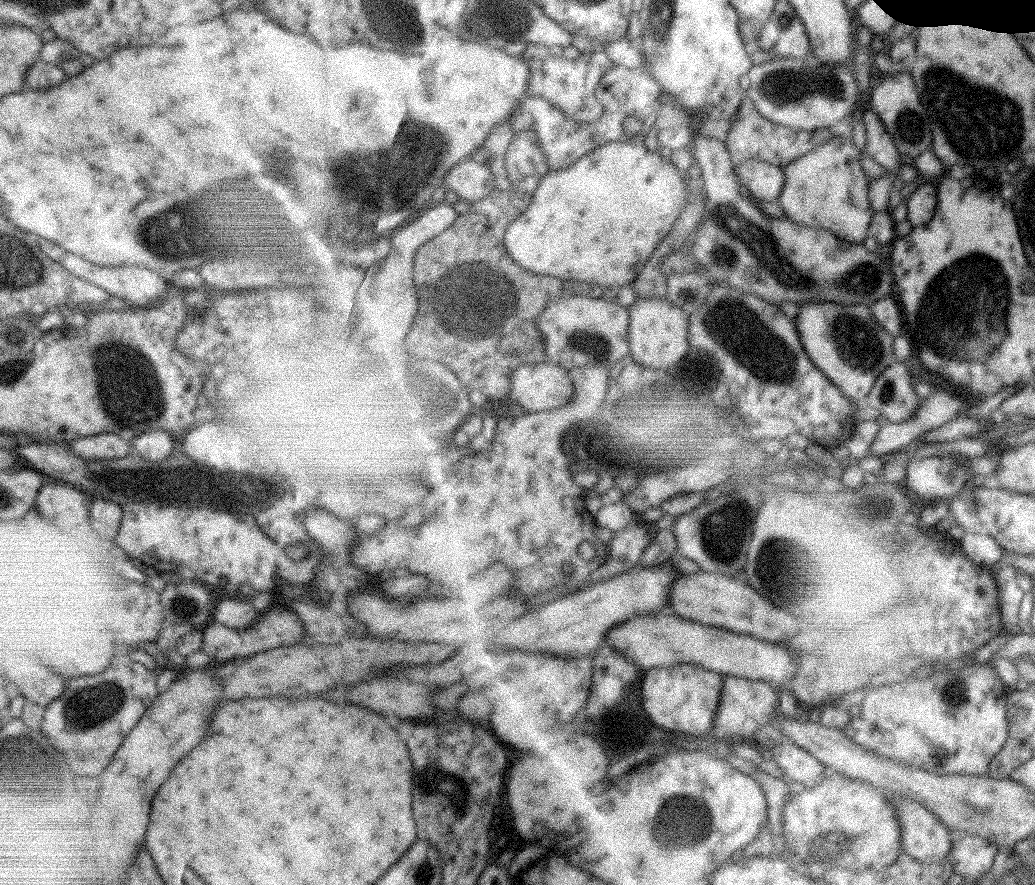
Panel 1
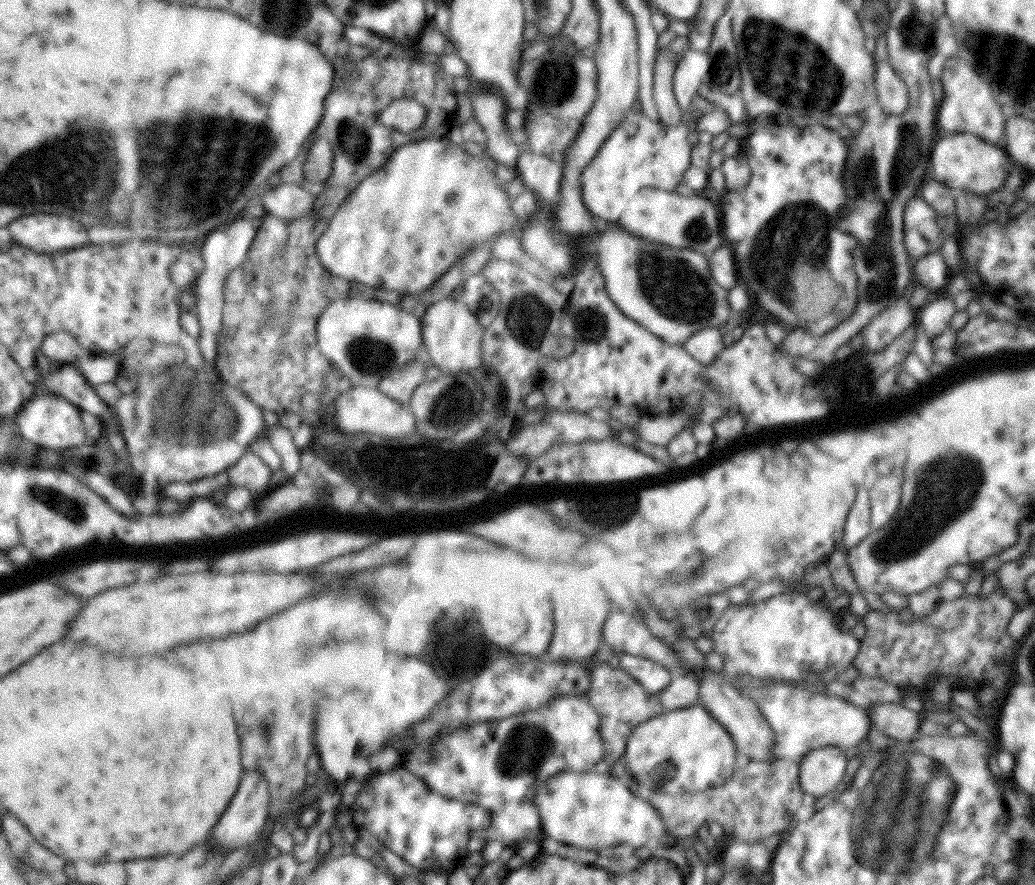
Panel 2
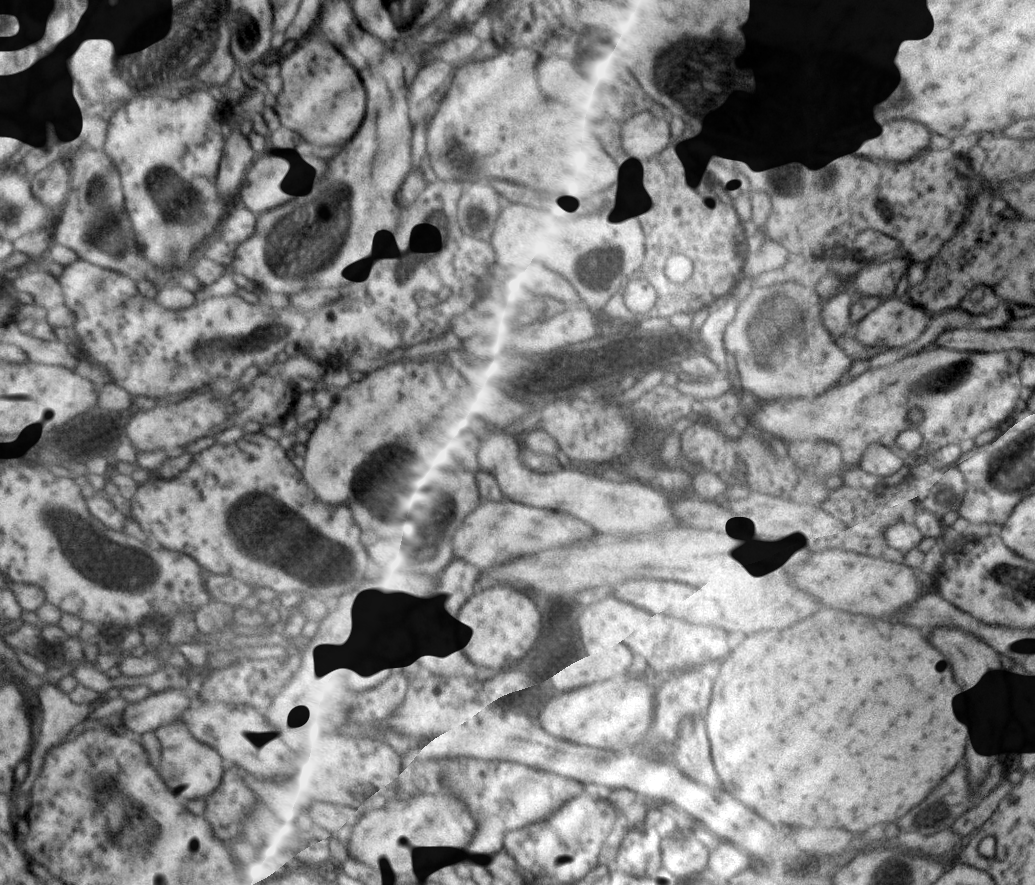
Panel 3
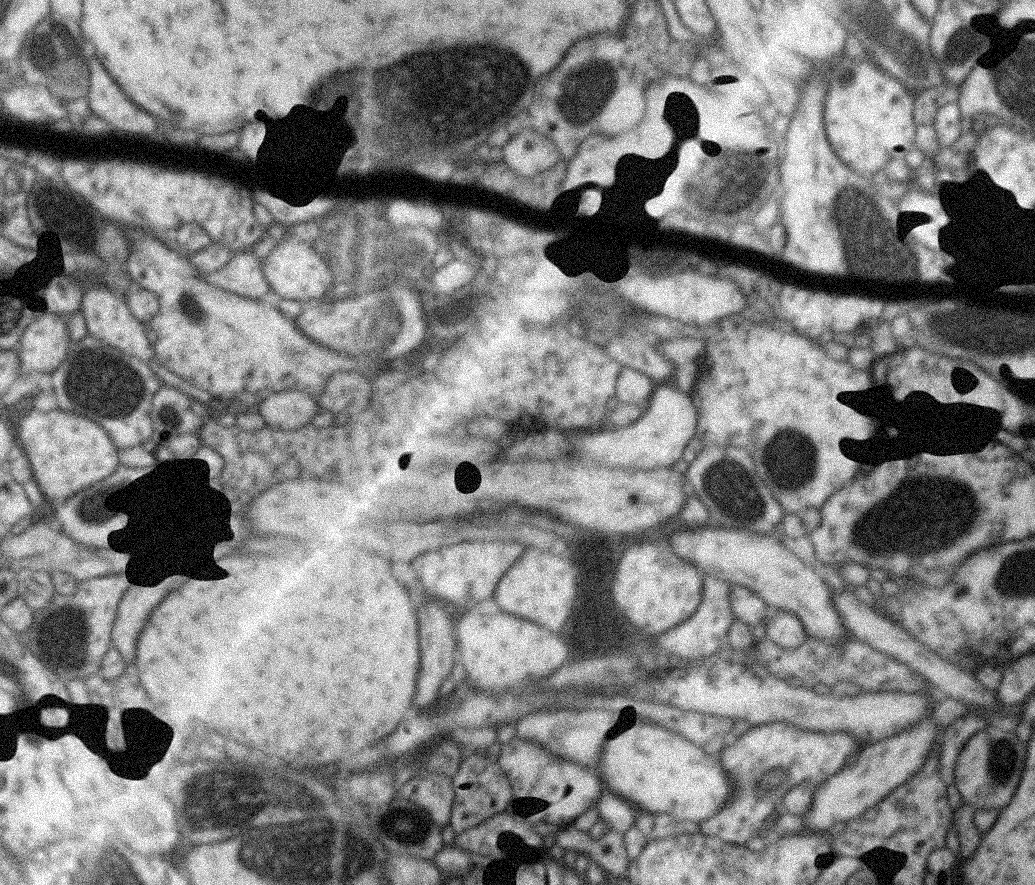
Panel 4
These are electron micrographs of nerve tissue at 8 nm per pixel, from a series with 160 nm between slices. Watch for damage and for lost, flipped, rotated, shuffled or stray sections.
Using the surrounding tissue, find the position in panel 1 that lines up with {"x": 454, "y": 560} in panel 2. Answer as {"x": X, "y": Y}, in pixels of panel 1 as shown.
{"x": 624, "y": 639}

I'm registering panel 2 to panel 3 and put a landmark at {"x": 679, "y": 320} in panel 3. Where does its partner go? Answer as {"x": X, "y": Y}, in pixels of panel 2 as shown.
{"x": 276, "y": 413}

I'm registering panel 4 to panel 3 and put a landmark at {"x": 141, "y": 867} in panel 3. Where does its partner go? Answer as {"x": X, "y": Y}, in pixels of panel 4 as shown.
{"x": 1020, "y": 876}

